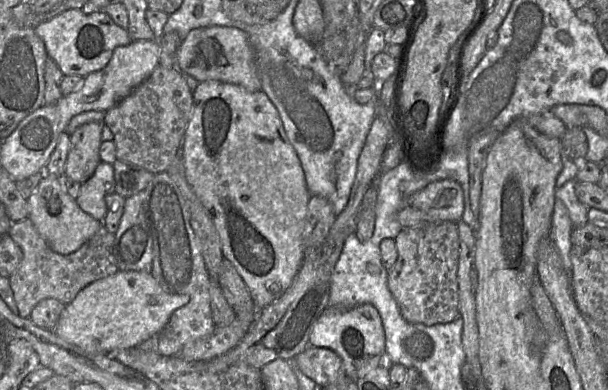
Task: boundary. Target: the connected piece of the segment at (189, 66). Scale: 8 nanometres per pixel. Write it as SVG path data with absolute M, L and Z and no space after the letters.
M209 26L191 30L178 48L176 67L199 82L217 80L242 86L251 92L261 90L248 35L236 27Z

